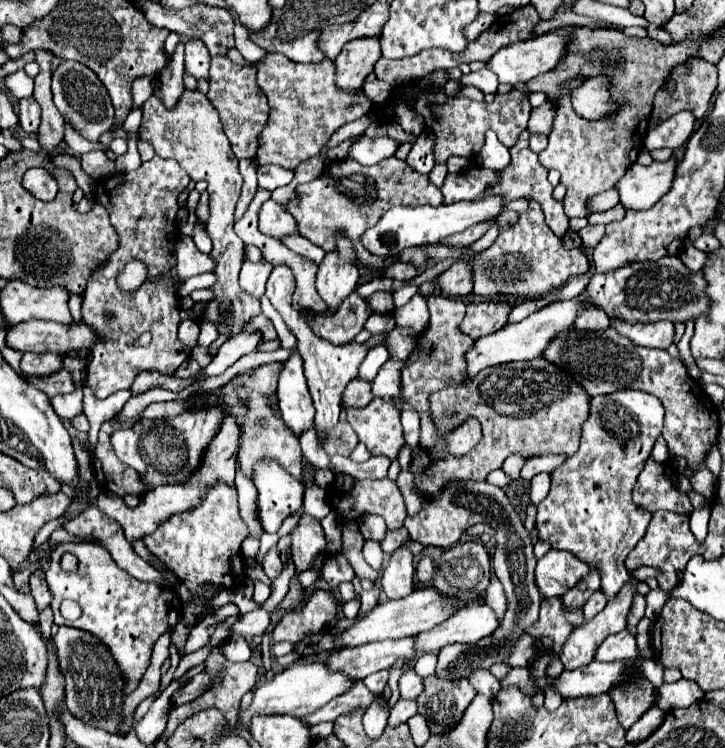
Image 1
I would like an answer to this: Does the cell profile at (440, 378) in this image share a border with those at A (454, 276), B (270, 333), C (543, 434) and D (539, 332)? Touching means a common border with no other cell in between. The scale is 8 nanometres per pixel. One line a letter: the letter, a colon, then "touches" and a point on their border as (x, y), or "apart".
A: touches (453, 296)
B: apart
C: touches (428, 405)
D: touches (465, 360)

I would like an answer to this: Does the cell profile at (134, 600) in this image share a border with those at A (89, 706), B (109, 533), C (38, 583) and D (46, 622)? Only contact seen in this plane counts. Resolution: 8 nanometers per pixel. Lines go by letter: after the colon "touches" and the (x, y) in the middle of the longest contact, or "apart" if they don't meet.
A: touches (104, 646)
B: touches (127, 572)
C: touches (48, 588)
D: touches (53, 614)

